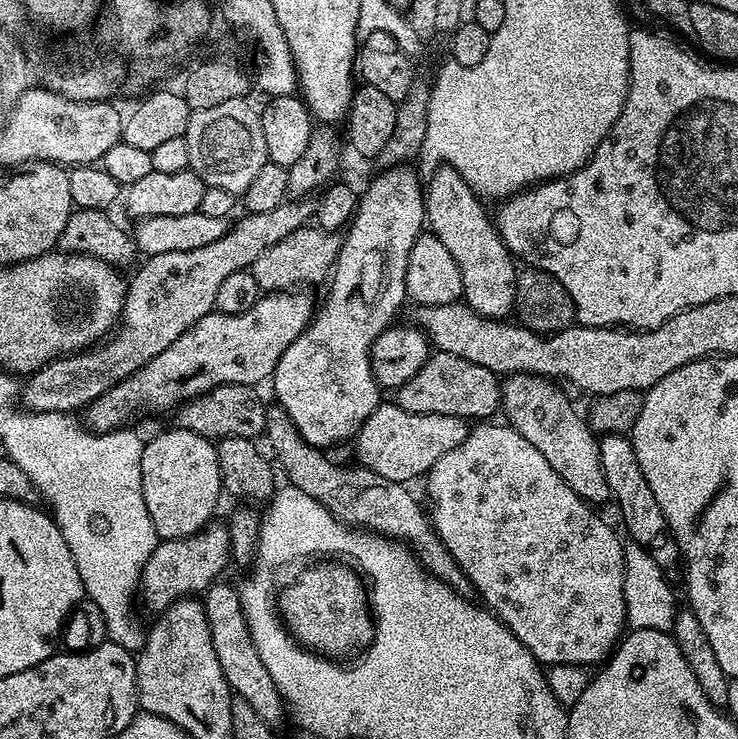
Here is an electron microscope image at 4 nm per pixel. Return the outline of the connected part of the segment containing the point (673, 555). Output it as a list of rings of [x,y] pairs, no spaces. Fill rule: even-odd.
[[[604,434],[599,437],[600,441],[600,461],[602,470],[606,474],[606,482],[612,491],[611,499],[616,500],[620,507],[620,516],[624,519],[624,528],[628,531],[626,534],[628,540],[638,542],[648,551],[650,558],[658,562],[658,566],[665,570],[671,570],[676,563],[681,563],[682,557],[680,547],[676,544],[676,538],[668,529],[666,514],[662,514],[662,506],[654,499],[654,490],[650,490],[650,482],[646,482],[646,474],[642,474],[642,466],[638,466],[638,454],[634,454],[634,446],[631,439],[624,434]]]

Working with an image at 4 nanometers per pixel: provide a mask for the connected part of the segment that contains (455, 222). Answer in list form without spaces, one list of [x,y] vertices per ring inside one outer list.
[[[450,166],[440,169],[426,180],[424,214],[431,235],[446,246],[446,250],[458,262],[464,287],[463,303],[479,316],[499,321],[516,307],[517,261],[504,245],[490,212],[484,209],[485,201]]]

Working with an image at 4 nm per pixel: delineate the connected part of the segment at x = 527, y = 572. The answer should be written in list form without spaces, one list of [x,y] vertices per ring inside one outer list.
[[[480,422],[473,425],[469,429],[467,438],[456,446],[453,450],[447,451],[434,464],[431,470],[426,474],[426,481],[428,480],[428,496],[430,498],[430,519],[433,523],[433,528],[436,531],[436,535],[439,536],[440,541],[447,547],[448,552],[455,559],[457,565],[463,570],[464,575],[467,577],[471,587],[476,588],[479,594],[482,596],[481,601],[485,604],[493,615],[496,615],[498,619],[502,621],[505,626],[509,628],[514,634],[514,638],[518,642],[522,642],[522,646],[526,646],[526,650],[530,650],[530,654],[534,659],[539,660],[541,665],[551,666],[553,664],[578,664],[581,666],[589,666],[588,664],[599,665],[601,661],[605,659],[617,647],[618,641],[621,639],[622,633],[626,628],[626,621],[624,619],[624,544],[622,540],[616,537],[616,532],[603,520],[600,516],[595,516],[593,509],[585,502],[582,498],[578,498],[578,494],[574,494],[574,490],[570,490],[570,486],[566,486],[566,482],[562,482],[562,478],[559,477],[558,473],[555,472],[554,468],[550,466],[550,462],[543,458],[542,454],[539,453],[534,446],[527,442],[526,438],[522,437],[522,434],[518,434],[515,428],[508,424],[502,424],[498,426],[492,424],[496,422]]]

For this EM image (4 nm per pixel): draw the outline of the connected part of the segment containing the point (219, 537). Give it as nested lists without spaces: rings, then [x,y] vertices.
[[[210,522],[201,532],[187,536],[185,540],[160,540],[157,543],[142,570],[138,589],[139,599],[144,599],[145,606],[154,612],[152,614],[165,612],[175,600],[203,593],[209,584],[223,577],[220,575],[224,567],[229,567],[232,554],[230,534],[227,523],[216,523]]]

